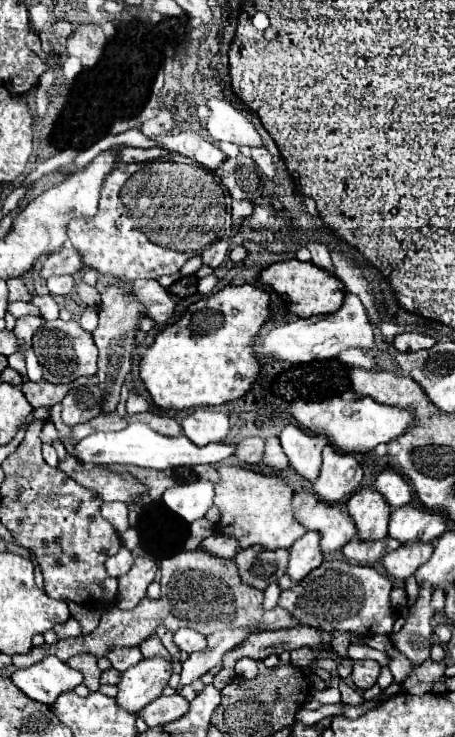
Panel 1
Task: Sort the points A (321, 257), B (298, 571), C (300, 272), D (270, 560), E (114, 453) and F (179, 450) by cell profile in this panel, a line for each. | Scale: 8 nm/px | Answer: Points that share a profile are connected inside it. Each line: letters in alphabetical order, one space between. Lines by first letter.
A
B
C
D
E F

